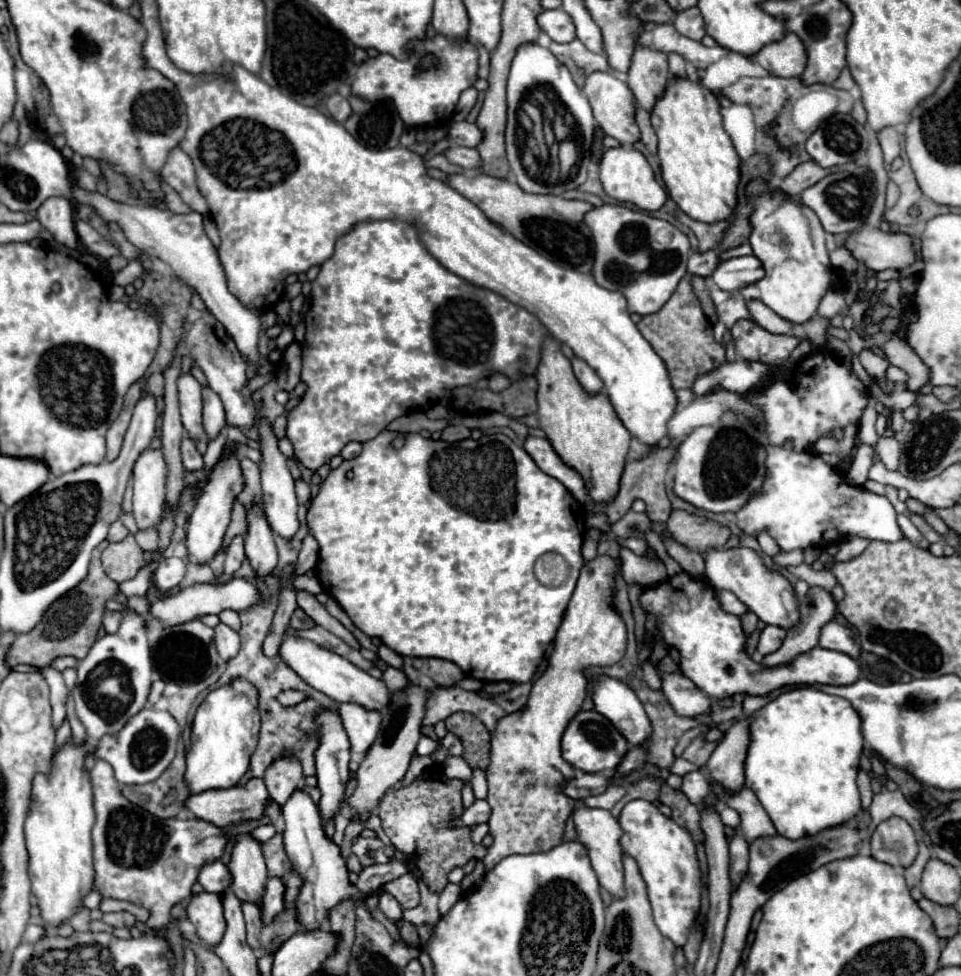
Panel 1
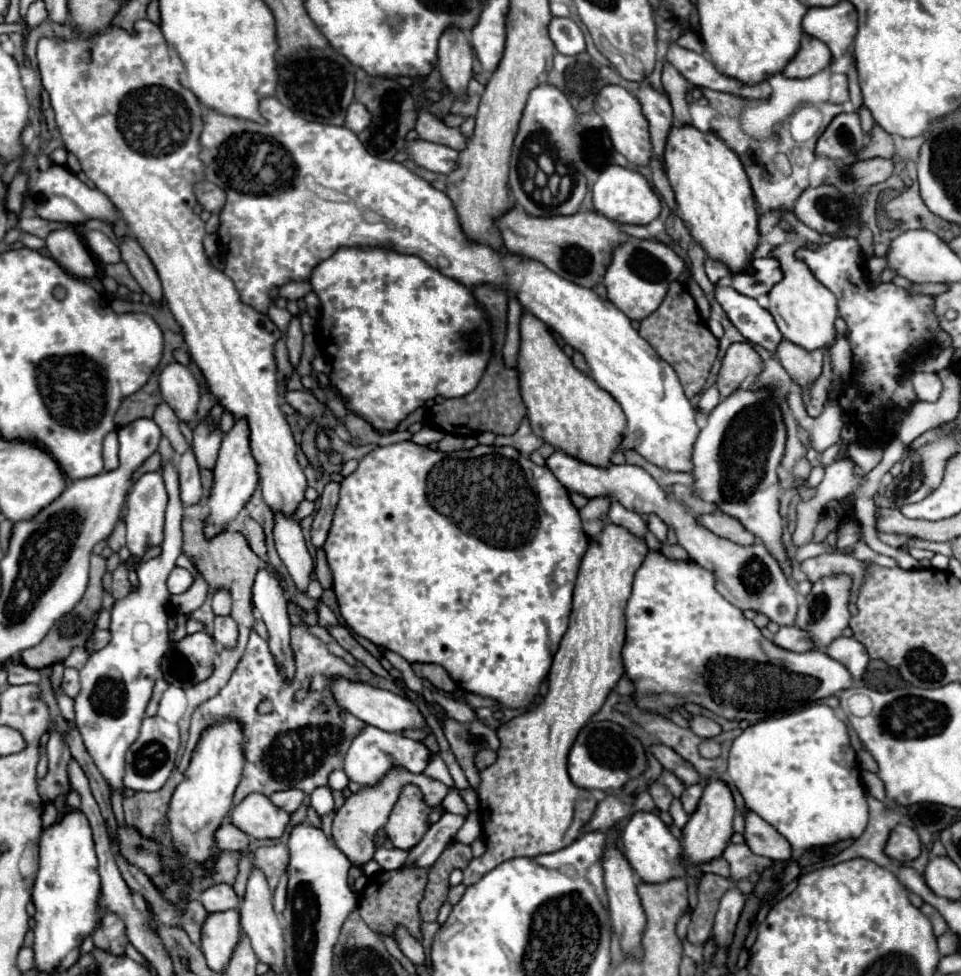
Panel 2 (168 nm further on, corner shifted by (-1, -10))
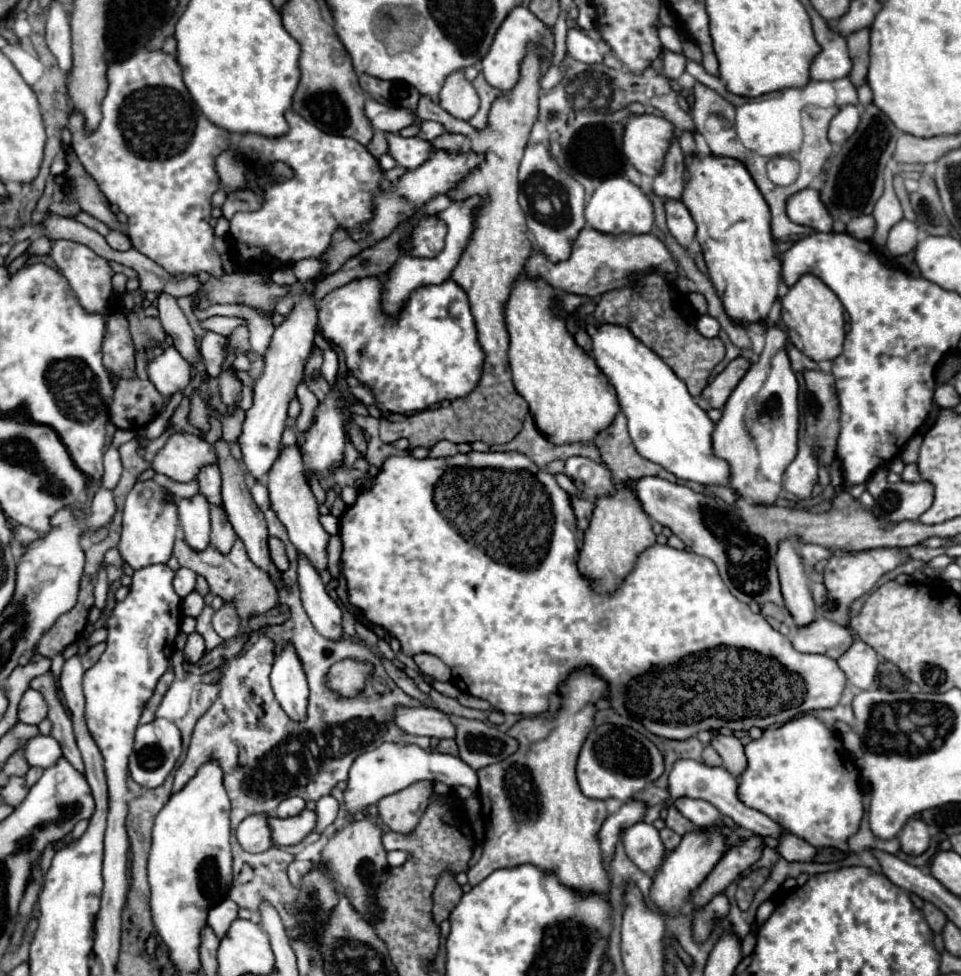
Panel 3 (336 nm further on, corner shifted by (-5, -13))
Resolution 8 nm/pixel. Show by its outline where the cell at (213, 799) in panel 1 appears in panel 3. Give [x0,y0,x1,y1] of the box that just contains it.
[267,810,315,846]

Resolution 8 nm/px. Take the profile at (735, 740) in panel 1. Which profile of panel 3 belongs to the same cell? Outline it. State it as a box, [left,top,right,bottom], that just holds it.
[651,826,727,910]

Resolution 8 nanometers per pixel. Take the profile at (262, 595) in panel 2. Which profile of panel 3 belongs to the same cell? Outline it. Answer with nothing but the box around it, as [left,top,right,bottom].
[271,644,309,720]

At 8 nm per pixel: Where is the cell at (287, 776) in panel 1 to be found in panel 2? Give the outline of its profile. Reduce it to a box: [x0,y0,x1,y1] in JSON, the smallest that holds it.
[269,789,303,813]

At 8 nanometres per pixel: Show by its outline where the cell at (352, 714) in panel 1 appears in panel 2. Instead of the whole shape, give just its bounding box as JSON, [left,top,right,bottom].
[343,725,433,787]

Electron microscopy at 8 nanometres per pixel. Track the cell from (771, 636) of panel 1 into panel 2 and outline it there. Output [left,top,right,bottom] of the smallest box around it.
[773,625,813,651]

